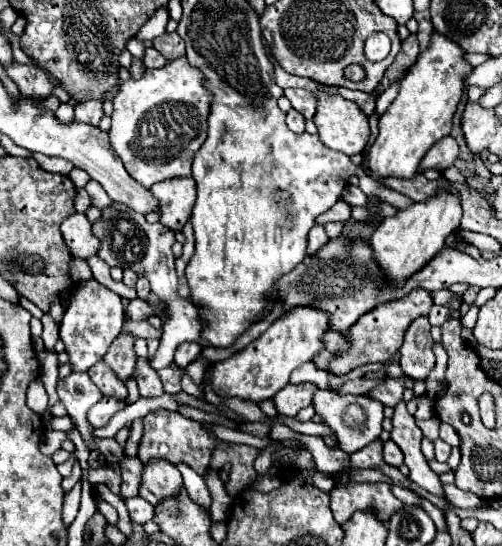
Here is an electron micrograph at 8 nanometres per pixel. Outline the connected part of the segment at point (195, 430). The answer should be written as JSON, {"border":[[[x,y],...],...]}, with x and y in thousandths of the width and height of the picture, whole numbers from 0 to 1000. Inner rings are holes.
{"border":[[[309,751],[297,755],[285,766],[285,802],[277,813],[277,839],[289,846],[289,839],[329,839],[341,850],[373,846],[392,868],[404,868],[420,842],[420,824],[428,821],[424,802],[400,784],[396,773],[361,762],[357,755],[341,751]]]}

